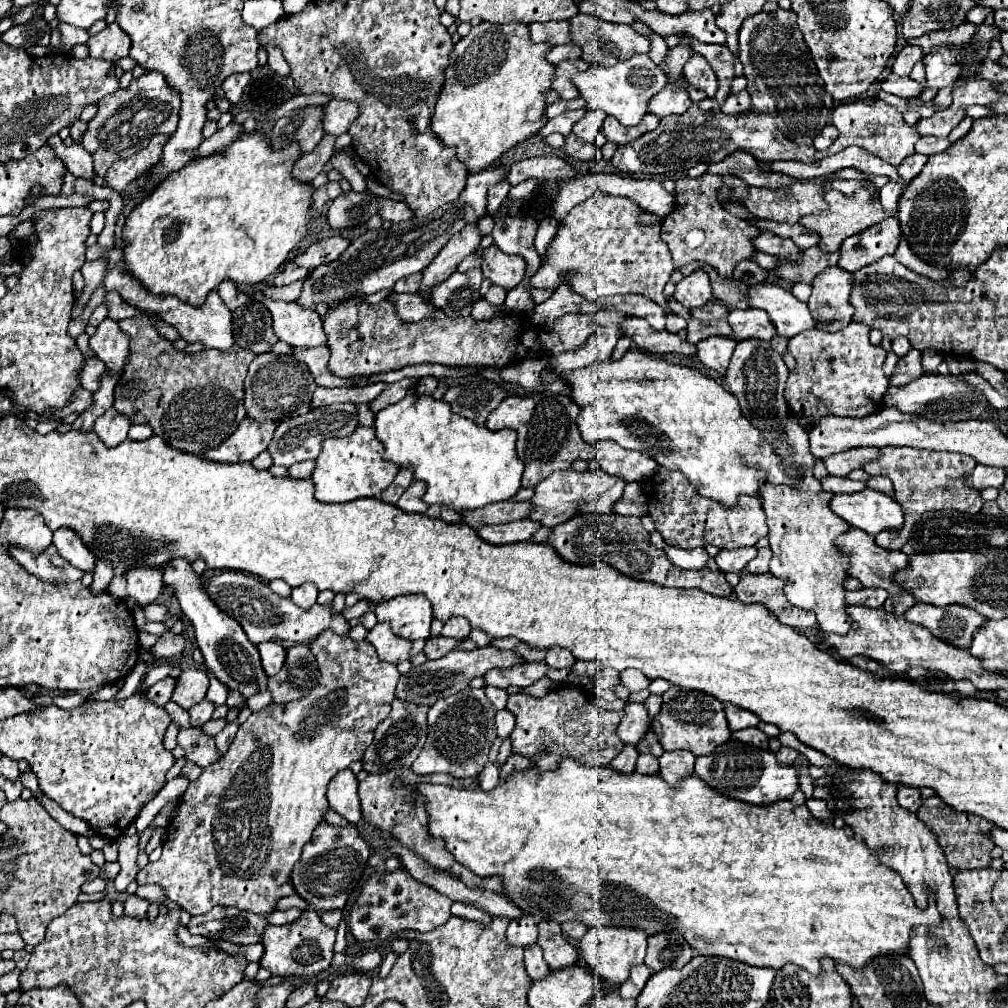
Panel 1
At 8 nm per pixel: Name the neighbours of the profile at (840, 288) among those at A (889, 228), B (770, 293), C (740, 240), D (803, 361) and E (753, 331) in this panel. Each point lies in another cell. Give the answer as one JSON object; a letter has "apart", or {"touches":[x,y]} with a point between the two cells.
{"A":{"touches":[844,269]},"B":{"touches":[810,314]},"C":"apart","D":{"touches":[834,331]},"E":"apart"}

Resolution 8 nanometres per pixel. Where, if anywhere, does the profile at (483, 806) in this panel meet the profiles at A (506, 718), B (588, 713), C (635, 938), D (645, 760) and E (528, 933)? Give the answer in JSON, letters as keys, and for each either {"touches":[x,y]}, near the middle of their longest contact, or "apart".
{"A":"apart","B":{"touches":[568,757]},"C":{"touches":[629,926]},"D":{"touches":[645,774]},"E":{"touches":[533,916]}}

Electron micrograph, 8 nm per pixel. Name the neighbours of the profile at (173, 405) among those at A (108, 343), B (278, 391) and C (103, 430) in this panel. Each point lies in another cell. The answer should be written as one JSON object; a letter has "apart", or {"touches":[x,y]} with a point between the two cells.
{"A":{"touches":[128,345]},"B":{"touches":[243,387]},"C":{"touches":[123,415]}}

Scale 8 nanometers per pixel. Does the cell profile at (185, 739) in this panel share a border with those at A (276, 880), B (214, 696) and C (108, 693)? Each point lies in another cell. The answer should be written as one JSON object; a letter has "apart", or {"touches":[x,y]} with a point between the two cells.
{"A":{"touches":[213,762]},"B":"apart","C":"apart"}

